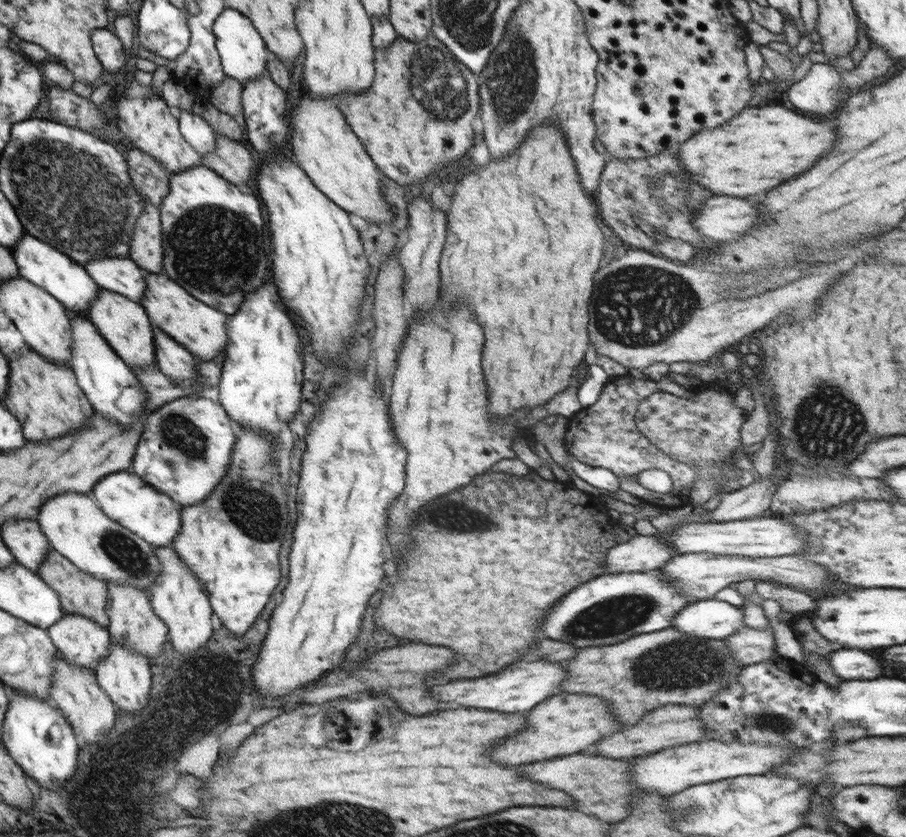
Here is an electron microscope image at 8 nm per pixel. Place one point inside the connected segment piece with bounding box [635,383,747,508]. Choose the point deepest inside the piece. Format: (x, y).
(703, 430)

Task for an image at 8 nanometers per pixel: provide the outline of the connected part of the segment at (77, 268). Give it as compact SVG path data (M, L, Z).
M28 233L21 236L21 241L17 242L12 253L17 262L19 274L25 279L53 294L54 298L66 306L70 313L88 313L90 304L93 304L101 288L83 265L71 259L66 253L60 252L56 247Z

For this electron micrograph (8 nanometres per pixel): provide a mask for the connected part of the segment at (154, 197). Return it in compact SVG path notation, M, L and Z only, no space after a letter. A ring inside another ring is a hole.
M134 149L126 152L129 176L137 190L153 205L160 206L169 191L169 173L154 155Z

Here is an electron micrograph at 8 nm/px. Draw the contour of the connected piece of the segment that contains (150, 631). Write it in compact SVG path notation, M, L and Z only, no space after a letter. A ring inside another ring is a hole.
M108 583L109 589L109 624L107 626L112 635L112 641L130 647L133 651L147 656L152 662L164 650L168 627L155 613L154 606L150 606L150 600L146 592L142 592L137 586L130 583Z

